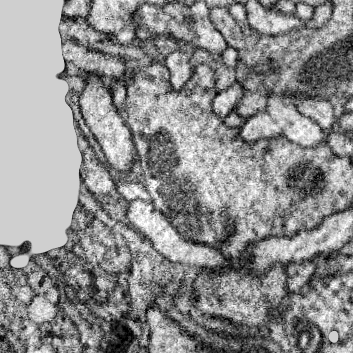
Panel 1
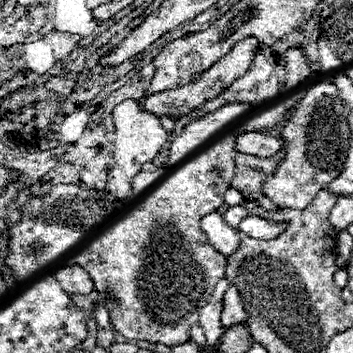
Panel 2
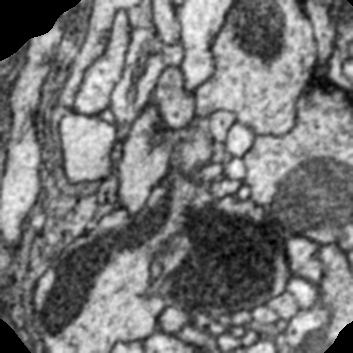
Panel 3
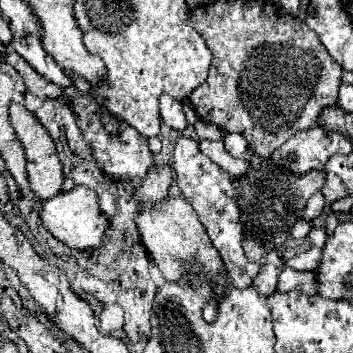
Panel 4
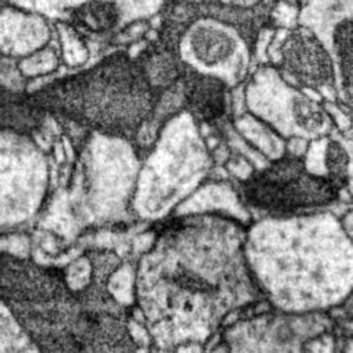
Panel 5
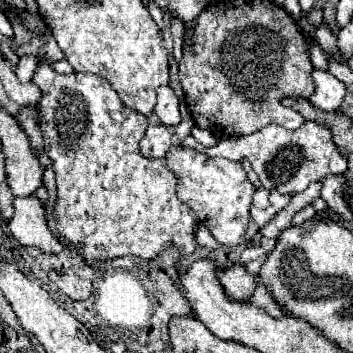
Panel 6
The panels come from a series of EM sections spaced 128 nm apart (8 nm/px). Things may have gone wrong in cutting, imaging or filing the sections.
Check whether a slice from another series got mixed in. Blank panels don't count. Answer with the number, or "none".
5

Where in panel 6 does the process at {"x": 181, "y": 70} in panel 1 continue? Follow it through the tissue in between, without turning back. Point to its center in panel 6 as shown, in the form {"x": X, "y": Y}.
{"x": 168, "y": 105}

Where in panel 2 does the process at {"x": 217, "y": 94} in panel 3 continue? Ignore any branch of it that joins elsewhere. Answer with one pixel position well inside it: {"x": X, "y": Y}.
{"x": 316, "y": 140}

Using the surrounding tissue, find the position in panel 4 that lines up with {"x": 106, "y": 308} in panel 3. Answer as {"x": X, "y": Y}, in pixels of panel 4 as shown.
{"x": 224, "y": 318}

